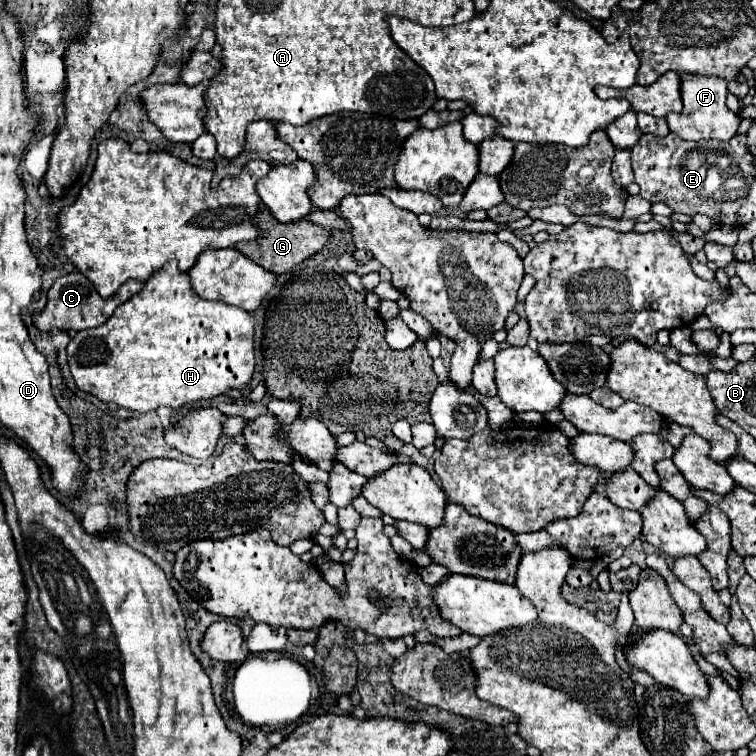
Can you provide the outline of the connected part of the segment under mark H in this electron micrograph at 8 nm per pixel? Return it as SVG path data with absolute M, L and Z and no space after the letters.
M171 260L171 262L165 264L165 268L161 268L155 276L151 276L145 282L141 292L137 292L125 304L121 304L103 326L87 328L87 330L77 332L77 336L67 346L67 356L69 356L71 374L73 374L75 382L77 382L77 386L81 390L85 390L85 392L91 392L93 396L97 396L103 402L115 402L115 404L119 404L123 408L137 410L137 412L151 412L151 410L157 410L159 406L167 406L171 410L181 410L183 406L193 404L197 400L209 400L209 398L227 394L229 390L243 390L243 388L249 386L249 382L253 378L253 372L255 372L255 318L243 308L227 306L223 302L209 302L209 300L199 298L191 288L189 276L177 268L175 260Z

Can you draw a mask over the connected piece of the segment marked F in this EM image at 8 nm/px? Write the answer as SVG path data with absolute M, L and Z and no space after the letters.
M681 76L681 96L683 112L669 114L669 130L675 132L681 140L721 140L727 142L737 134L741 116L727 108L727 84L717 76Z

